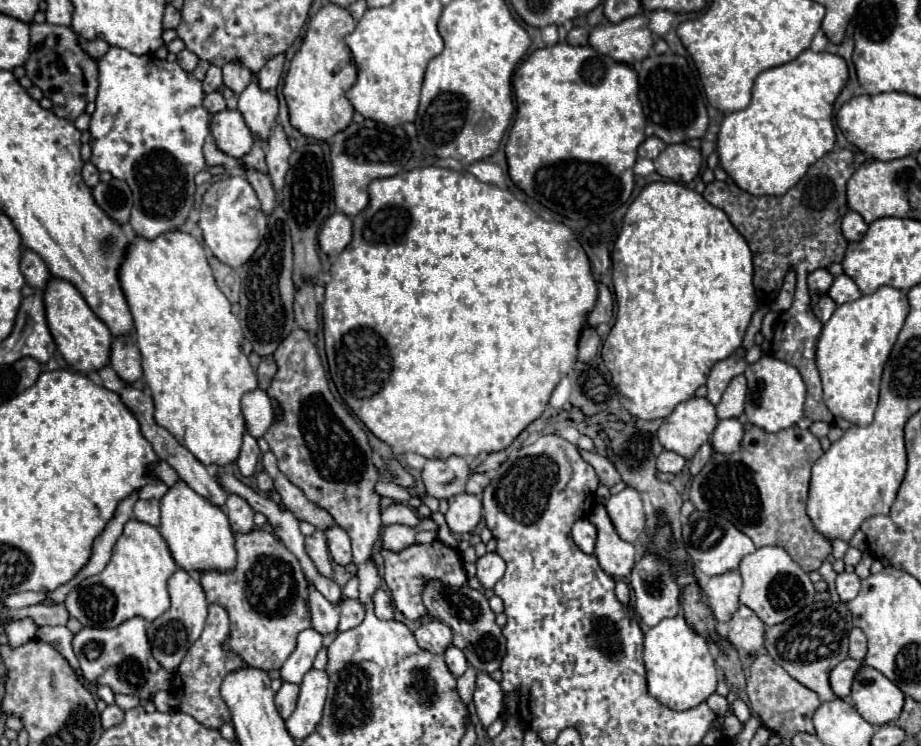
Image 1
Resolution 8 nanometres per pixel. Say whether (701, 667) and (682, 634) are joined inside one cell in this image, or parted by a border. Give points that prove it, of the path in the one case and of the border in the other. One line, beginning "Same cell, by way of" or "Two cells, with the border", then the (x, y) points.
Same cell, by way of (691, 672), (680, 650)

